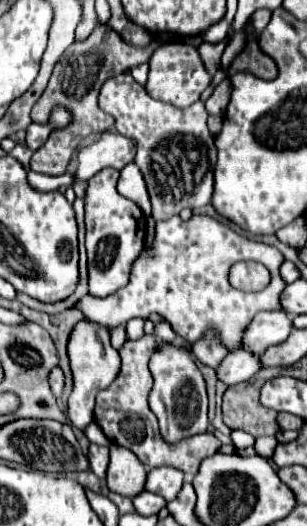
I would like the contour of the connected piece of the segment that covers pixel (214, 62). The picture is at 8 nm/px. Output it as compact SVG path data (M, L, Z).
M226 35L226 39L224 41L220 41L220 43L202 43L200 47L198 47L198 53L200 53L200 57L202 57L202 61L204 61L204 65L206 65L206 69L208 69L208 73L210 75L214 75L216 71L218 71L218 67L220 67L220 57L222 57L222 51L226 49L226 43L230 41L230 35Z

